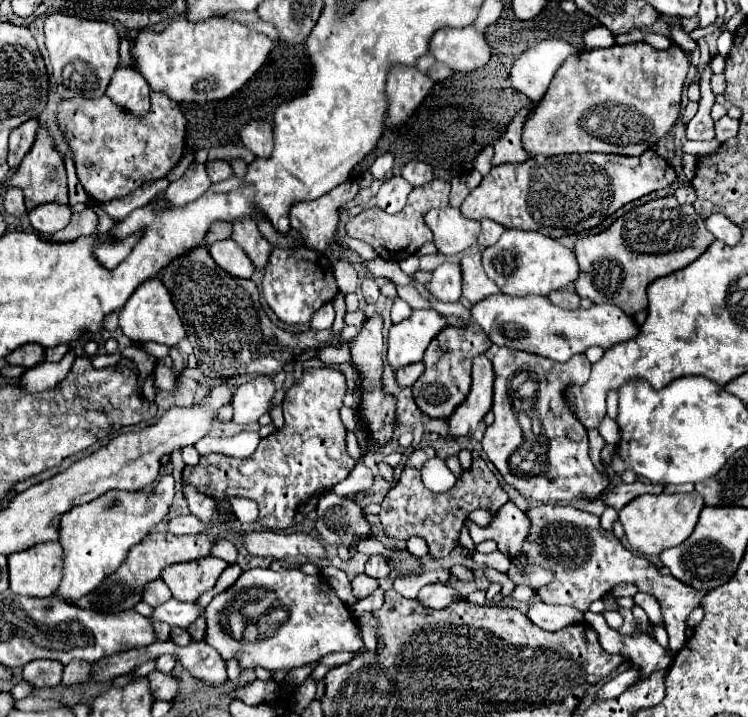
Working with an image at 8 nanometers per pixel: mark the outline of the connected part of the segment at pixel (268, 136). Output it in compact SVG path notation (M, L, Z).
M254 119L240 129L240 141L248 147L256 157L272 155L272 129L266 119Z

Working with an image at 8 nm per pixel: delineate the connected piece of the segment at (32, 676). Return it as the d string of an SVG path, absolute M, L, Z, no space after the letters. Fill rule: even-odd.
M32 661L24 667L24 679L38 689L54 687L62 679L62 669L60 661Z

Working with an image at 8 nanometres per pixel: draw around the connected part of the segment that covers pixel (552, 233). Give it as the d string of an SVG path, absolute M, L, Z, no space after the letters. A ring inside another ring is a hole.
M654 149L644 151L640 157L624 157L624 155L606 155L606 153L574 153L574 155L556 155L556 157L530 157L524 163L510 163L492 167L492 171L482 179L482 183L466 197L460 211L466 219L492 219L506 229L522 229L536 231L548 237L564 237L582 233L598 227L606 217L622 209L624 205L650 195L654 191L666 189L676 181L676 171L670 167L666 157L658 155ZM530 197L534 197L534 215L530 209Z

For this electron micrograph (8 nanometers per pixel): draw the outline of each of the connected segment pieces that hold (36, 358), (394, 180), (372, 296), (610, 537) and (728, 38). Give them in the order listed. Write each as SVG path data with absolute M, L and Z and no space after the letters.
M28 343L28 345L22 345L16 351L12 351L6 357L6 361L10 365L22 365L22 367L30 369L30 367L34 367L34 365L44 361L44 349L40 345L36 345L36 343Z
M394 175L388 181L382 181L382 185L376 193L376 207L384 209L390 215L398 213L406 205L410 191L412 191L412 185L408 185L408 181L404 181L404 177Z
M366 277L366 279L362 281L360 289L362 289L362 295L364 295L364 299L366 299L368 303L374 303L374 301L378 299L378 295L380 295L380 289L378 289L376 281L370 279L370 277Z
M542 503L528 509L526 515L530 519L530 531L520 551L516 553L514 563L520 565L520 559L524 557L526 559L524 565L540 565L554 573L552 583L540 589L534 589L534 595L538 595L540 601L550 603L550 605L570 605L586 613L592 601L602 599L620 583L630 583L630 585L636 585L638 591L650 593L658 599L662 607L666 631L670 637L670 649L678 651L680 647L684 647L686 643L684 631L688 627L686 623L688 615L694 607L700 605L706 593L700 593L692 589L690 585L676 581L676 577L672 575L668 577L662 575L652 561L624 549L612 531L602 529L600 517L588 511L574 509L572 505L544 505Z
M725 30L717 40L718 53L726 57L732 47L732 32Z

